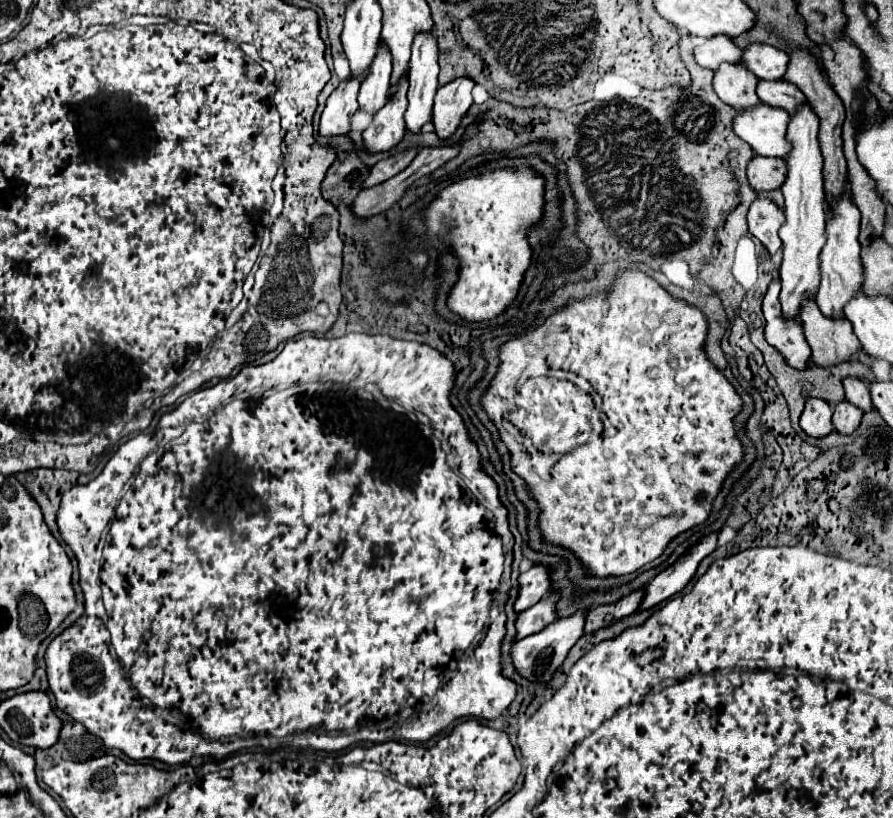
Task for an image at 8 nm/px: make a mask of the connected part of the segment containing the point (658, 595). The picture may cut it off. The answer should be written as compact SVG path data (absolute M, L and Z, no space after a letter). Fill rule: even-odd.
M712 533L708 537L704 537L694 549L690 549L676 565L668 567L666 571L662 571L660 575L656 575L644 589L644 599L638 607L638 611L646 611L656 607L658 603L666 601L668 597L676 595L678 591L682 591L686 587L686 583L694 577L700 561L712 553L716 549L716 537L718 533Z

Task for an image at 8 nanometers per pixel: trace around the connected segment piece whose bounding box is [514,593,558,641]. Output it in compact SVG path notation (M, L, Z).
M550 593L548 599L542 599L536 605L532 605L530 609L522 611L516 617L516 637L514 637L514 641L520 641L528 635L534 635L534 633L542 631L542 627L550 625L556 619L556 611L554 611L556 601L558 601L558 595Z

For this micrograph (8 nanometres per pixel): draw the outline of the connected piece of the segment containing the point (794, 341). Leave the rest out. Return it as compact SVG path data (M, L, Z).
M774 279L770 283L770 289L762 305L762 311L766 317L766 341L774 349L778 349L778 353L786 359L788 367L802 371L808 367L812 351L804 339L802 325L798 321L786 321L782 317L778 295L780 295L780 281Z

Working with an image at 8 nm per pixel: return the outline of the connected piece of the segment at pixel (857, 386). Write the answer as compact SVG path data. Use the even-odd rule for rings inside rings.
M846 379L844 381L844 391L846 391L846 399L850 403L854 403L854 407L862 409L864 413L874 409L868 385L864 381L860 381L860 379Z

